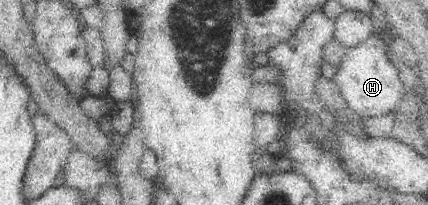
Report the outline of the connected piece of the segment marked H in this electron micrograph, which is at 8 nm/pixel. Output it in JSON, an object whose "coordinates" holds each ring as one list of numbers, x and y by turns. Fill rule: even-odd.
{"coordinates":[[368,36,361,44,347,47,337,66,332,85,339,91,344,103,362,119,395,113,403,100,404,81,393,67,388,48,376,36]]}

